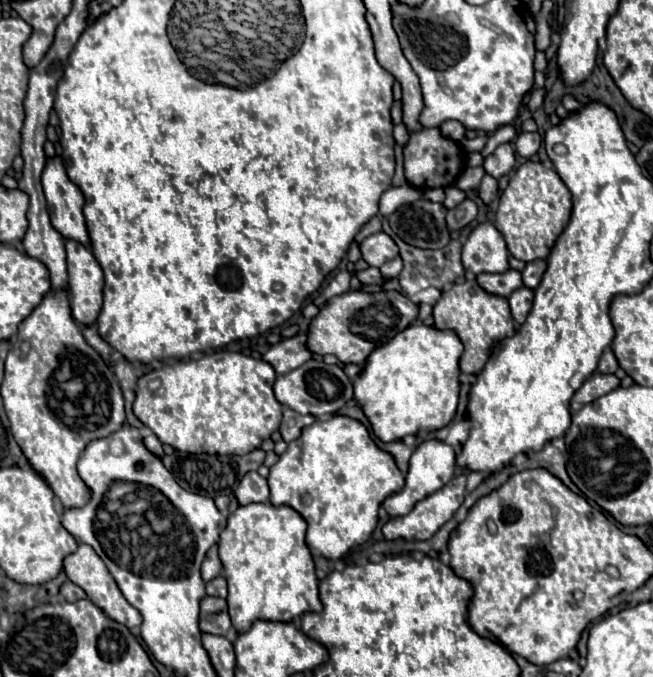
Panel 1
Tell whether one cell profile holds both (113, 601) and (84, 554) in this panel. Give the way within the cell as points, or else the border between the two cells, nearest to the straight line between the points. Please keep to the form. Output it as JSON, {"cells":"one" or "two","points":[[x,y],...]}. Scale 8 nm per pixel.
{"cells":"one","points":[[112,586]]}

